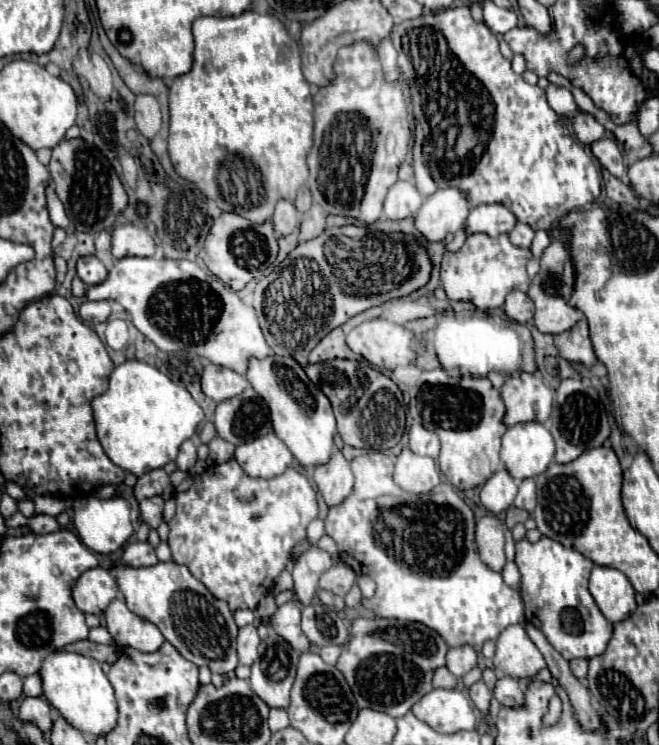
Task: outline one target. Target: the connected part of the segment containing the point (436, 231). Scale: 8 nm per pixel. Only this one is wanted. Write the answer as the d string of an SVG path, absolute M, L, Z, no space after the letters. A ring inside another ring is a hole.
M437 190L417 210L415 228L429 242L443 242L449 232L463 228L467 214L469 204L461 190Z

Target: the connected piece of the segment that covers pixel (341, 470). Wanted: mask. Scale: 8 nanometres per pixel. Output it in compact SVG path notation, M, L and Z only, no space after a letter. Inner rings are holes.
M339 450L331 456L331 462L315 468L313 480L329 508L339 506L353 492L353 472Z

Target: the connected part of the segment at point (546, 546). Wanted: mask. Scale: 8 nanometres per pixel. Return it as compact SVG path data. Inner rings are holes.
M541 538L531 544L517 542L515 564L521 572L521 598L525 604L525 618L535 624L549 640L549 644L565 658L593 658L605 652L611 640L613 626L597 608L587 582L593 562L583 558L577 550L565 548L551 538Z

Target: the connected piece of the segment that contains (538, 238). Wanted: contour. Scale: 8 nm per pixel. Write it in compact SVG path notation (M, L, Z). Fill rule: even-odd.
M543 230L535 232L535 238L533 238L533 256L539 258L543 254L543 250L549 246L549 242L551 242L551 238L547 236L547 232L543 232Z

